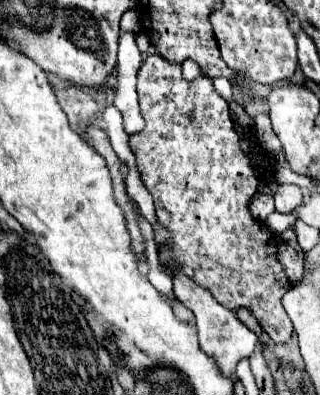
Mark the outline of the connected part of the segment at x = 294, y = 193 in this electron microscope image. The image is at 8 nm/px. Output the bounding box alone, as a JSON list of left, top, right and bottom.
[274,185,302,213]

